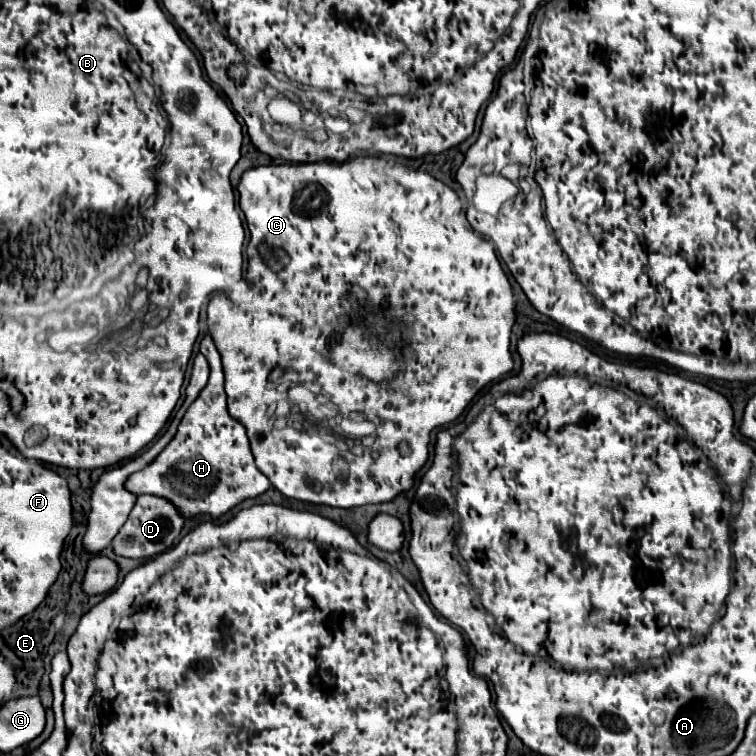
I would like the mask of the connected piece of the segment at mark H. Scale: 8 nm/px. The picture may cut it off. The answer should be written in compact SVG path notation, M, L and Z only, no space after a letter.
M210 335L202 339L200 353L210 365L208 385L188 407L172 443L168 443L168 447L164 447L164 451L148 463L148 467L144 467L144 471L130 475L124 487L128 487L132 495L160 495L162 499L168 499L184 517L210 515L212 519L218 519L244 499L262 495L270 487L270 481L254 465L244 425L232 419L226 411L222 361Z

